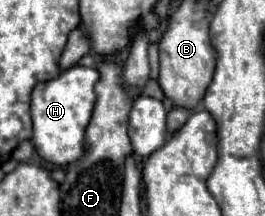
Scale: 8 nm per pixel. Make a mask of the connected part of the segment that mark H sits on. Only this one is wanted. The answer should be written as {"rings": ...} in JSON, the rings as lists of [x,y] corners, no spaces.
{"rings":[[[71,67],[57,79],[37,83],[31,95],[31,119],[33,119],[33,145],[37,153],[53,165],[71,165],[85,153],[85,127],[93,113],[93,87],[97,83],[97,71],[91,67]]]}

